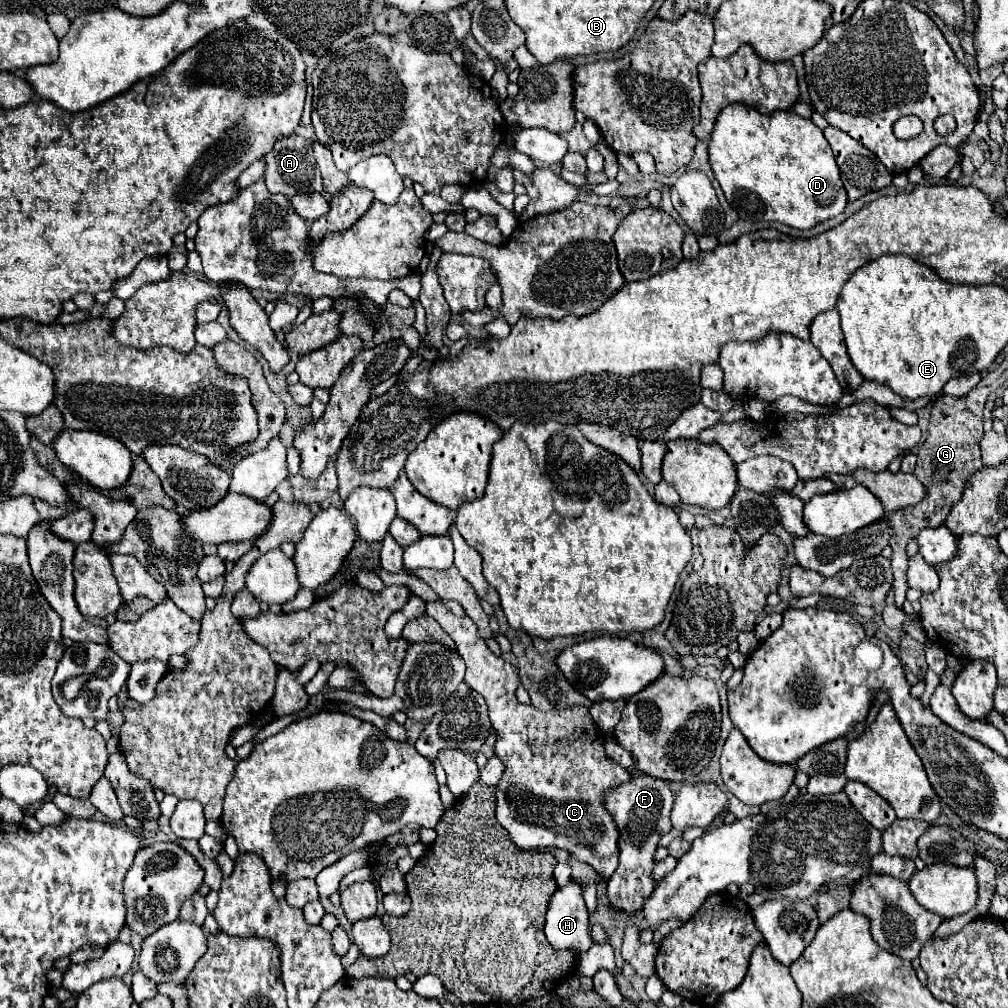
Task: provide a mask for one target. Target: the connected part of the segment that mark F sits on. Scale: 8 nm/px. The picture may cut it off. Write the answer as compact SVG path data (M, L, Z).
M632 775L620 787L604 791L604 807L612 815L620 837L620 865L616 873L608 881L608 901L614 909L624 913L638 913L642 901L650 897L654 889L654 853L662 835L672 829L670 811L674 803L674 793L670 791L670 783L664 779L656 779L650 775Z

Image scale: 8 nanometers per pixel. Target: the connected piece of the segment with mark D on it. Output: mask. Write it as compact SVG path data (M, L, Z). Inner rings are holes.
M732 103L716 119L708 153L726 201L744 221L764 219L810 229L846 207L840 171L822 129L794 111L760 115L746 103Z

